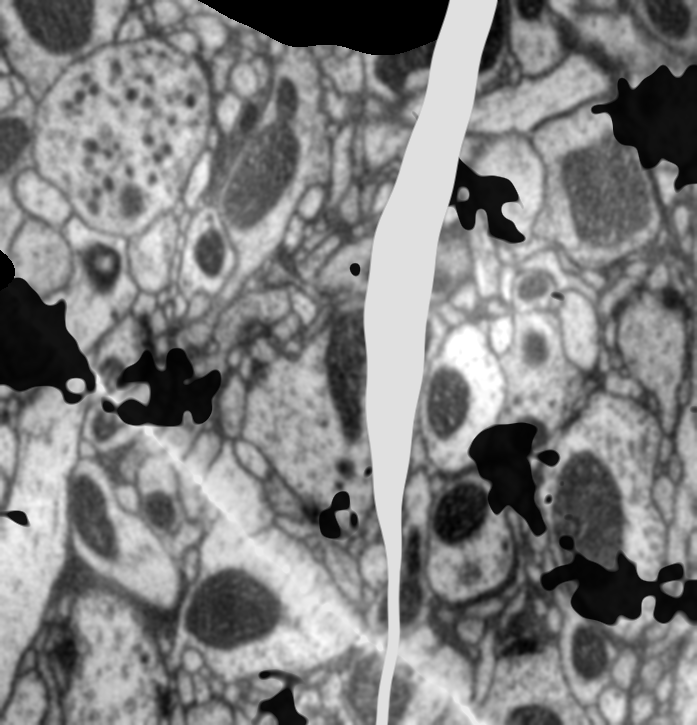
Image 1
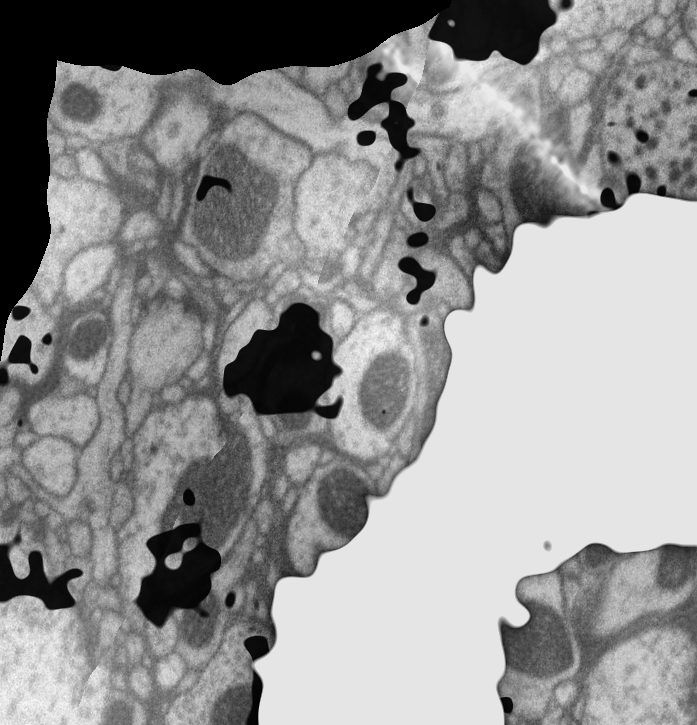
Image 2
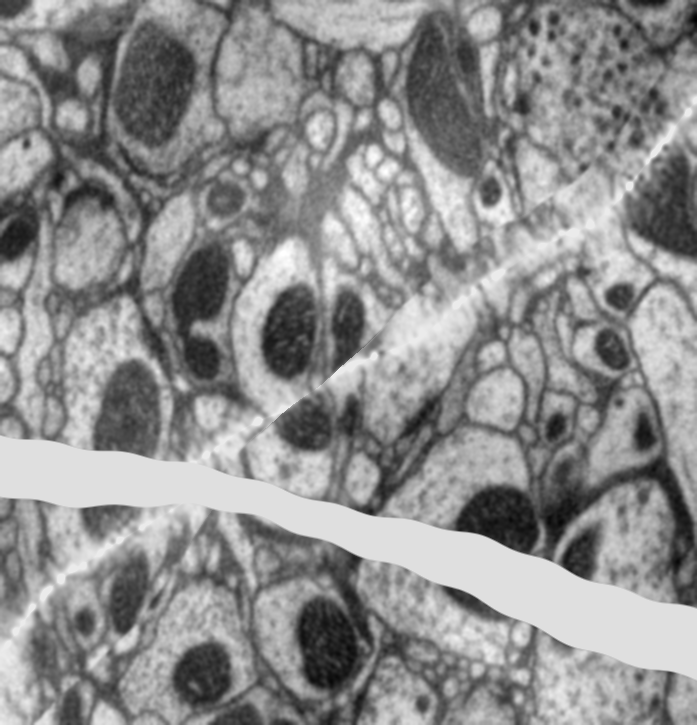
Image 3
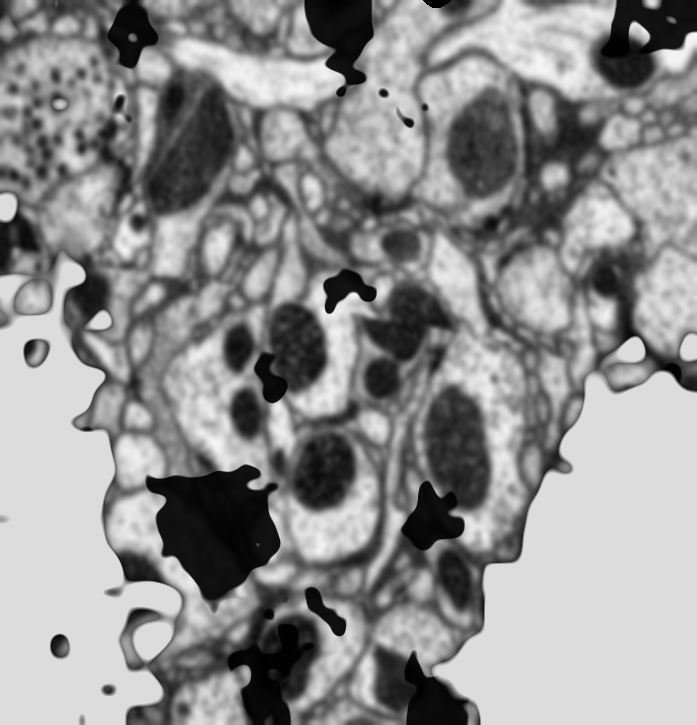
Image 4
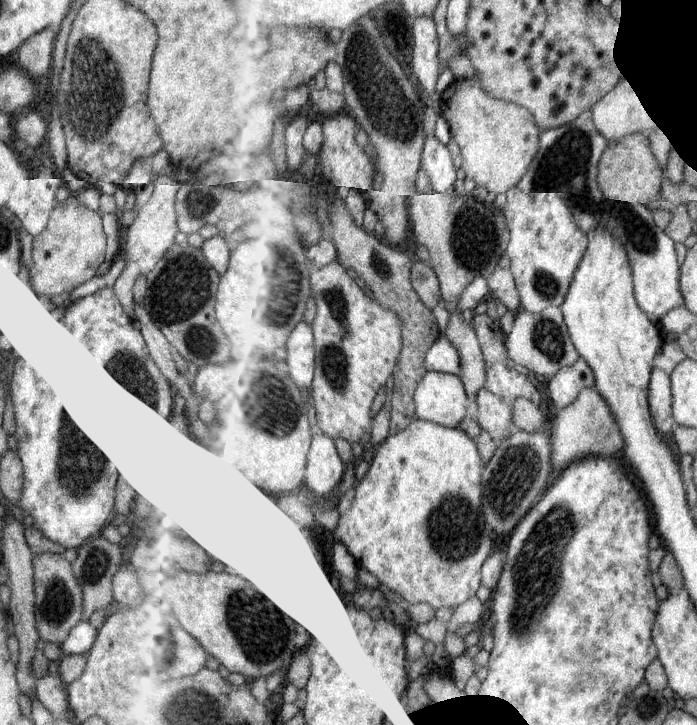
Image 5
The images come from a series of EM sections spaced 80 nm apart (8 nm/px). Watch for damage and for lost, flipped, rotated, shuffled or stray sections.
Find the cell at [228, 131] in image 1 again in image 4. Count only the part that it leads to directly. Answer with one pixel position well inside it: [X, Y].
[148, 97]

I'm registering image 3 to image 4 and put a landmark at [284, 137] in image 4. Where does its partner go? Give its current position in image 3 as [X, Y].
[356, 79]

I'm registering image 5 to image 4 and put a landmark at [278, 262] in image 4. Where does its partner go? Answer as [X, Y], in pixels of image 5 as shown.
[318, 198]

